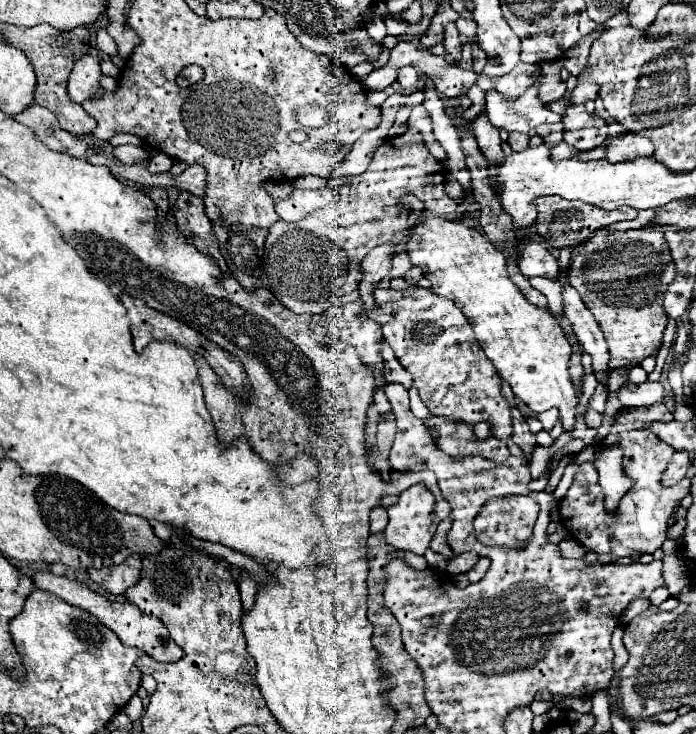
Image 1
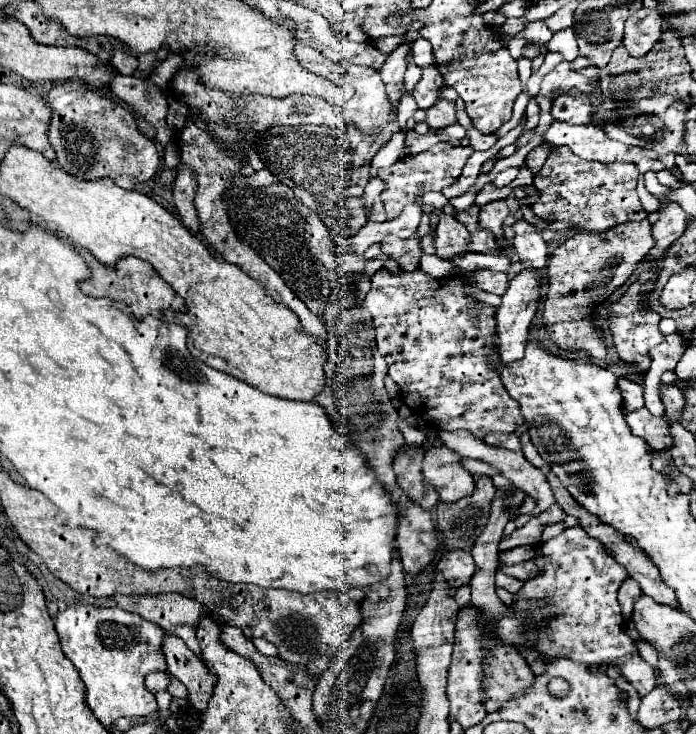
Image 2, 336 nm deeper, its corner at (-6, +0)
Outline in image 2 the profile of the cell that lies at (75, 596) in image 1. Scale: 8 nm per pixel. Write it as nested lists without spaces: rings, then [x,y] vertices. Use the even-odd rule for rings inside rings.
[[[164,633],[162,651],[166,657],[166,665],[172,677],[182,681],[188,689],[188,701],[194,709],[204,711],[208,707],[208,701],[214,691],[214,675],[206,669],[204,661],[194,655],[182,639]]]

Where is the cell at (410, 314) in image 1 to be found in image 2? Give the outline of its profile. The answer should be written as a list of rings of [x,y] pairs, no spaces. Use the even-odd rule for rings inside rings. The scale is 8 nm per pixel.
[[[380,269],[372,275],[370,285],[370,291],[362,299],[362,307],[366,307],[366,311],[372,315],[376,345],[388,363],[388,375],[398,383],[404,403],[414,413],[418,413],[428,425],[448,431],[468,429],[478,439],[484,439],[488,433],[514,433],[524,423],[518,403],[510,399],[498,375],[486,365],[486,355],[490,351],[488,345],[496,341],[496,307],[482,305],[478,317],[470,319],[466,313],[470,297],[462,289],[464,281],[456,275],[435,278],[420,269],[392,275],[386,269]]]

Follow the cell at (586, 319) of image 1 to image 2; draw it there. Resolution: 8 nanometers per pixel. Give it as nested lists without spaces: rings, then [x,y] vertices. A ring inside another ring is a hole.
[[[646,407],[638,411],[626,411],[626,423],[632,429],[632,435],[642,437],[652,449],[670,449],[672,439],[668,433],[668,425],[662,417],[654,417]]]

